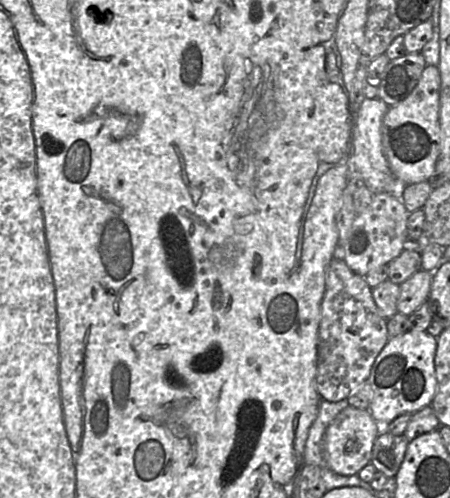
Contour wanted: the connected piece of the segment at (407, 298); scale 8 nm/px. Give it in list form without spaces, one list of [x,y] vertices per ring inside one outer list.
[[[421,269],[400,285],[400,295],[397,302],[398,312],[410,316],[424,302],[428,302],[432,273]]]

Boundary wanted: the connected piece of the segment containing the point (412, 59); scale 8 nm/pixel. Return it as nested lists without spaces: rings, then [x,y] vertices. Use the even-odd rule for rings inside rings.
[[[420,52],[390,60],[381,76],[378,98],[389,107],[403,101],[419,82],[426,65]]]

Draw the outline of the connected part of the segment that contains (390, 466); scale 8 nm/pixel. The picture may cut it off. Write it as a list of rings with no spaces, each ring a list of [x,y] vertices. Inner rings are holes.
[[[383,430],[374,441],[371,463],[388,478],[396,478],[408,444],[404,434],[396,436]]]

